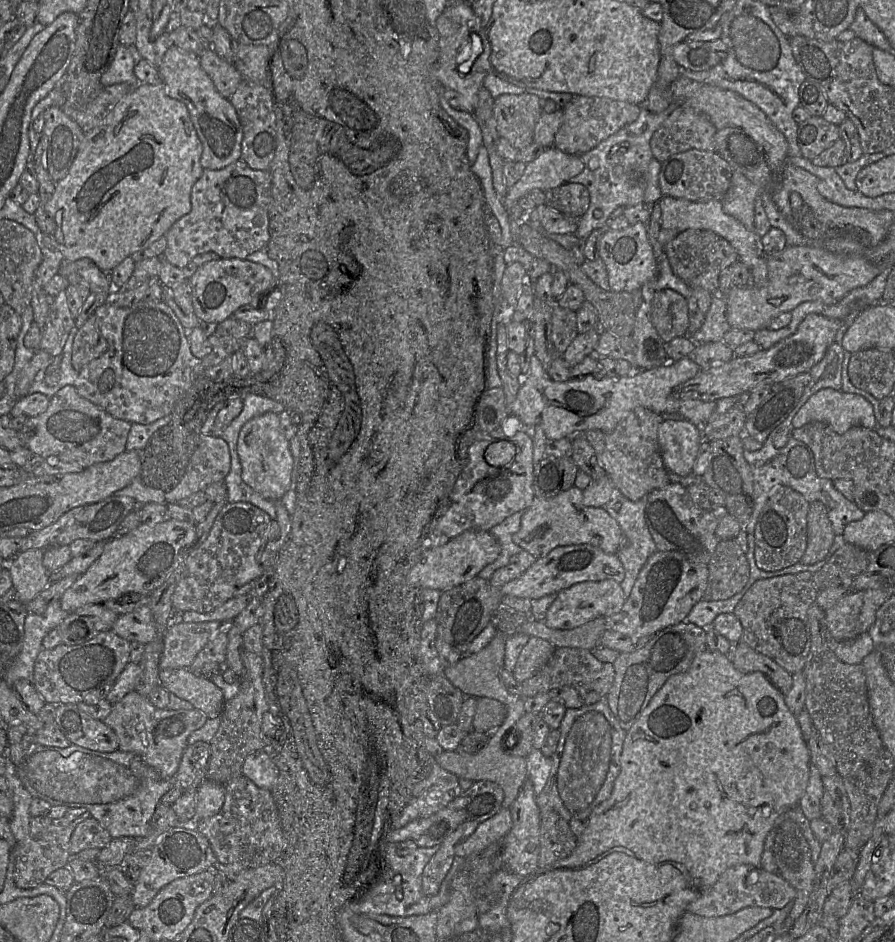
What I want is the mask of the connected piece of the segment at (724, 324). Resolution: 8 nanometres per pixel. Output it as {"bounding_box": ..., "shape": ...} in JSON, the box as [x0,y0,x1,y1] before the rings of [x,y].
{"bounding_box":[689,294,731,344],"shape":[[[713,294],[710,308],[701,328],[689,337],[696,344],[723,341],[725,334],[731,329],[728,324],[727,302],[725,296]]]}

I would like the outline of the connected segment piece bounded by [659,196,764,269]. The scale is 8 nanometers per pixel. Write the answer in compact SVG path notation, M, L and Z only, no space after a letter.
M663 196L659 201L662 210L661 228L682 232L687 229L710 230L726 239L737 251L739 261L749 269L755 265L762 254L760 237L755 231L750 231L737 219L726 214L723 210L722 200L709 200L705 202L692 202L685 199Z

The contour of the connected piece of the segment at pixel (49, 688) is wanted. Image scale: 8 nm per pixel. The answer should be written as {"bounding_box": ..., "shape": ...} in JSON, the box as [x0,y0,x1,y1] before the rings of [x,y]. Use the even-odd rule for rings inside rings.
{"bounding_box":[33,630,131,704],"shape":[[[112,630],[100,632],[82,644],[60,644],[52,649],[42,649],[35,661],[33,684],[45,703],[76,704],[81,703],[87,695],[102,687],[111,687],[121,672],[130,662],[131,642],[118,636]]]}

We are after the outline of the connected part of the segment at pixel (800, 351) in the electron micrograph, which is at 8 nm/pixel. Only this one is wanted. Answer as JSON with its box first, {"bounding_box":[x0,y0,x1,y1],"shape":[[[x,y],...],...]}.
{"bounding_box":[674,314,842,401],"shape":[[[809,314],[796,332],[768,349],[750,356],[734,357],[730,361],[702,370],[697,376],[681,384],[674,396],[682,400],[714,401],[727,397],[746,396],[764,380],[779,383],[798,374],[809,372],[825,355],[835,339],[842,321],[819,314]]]}

